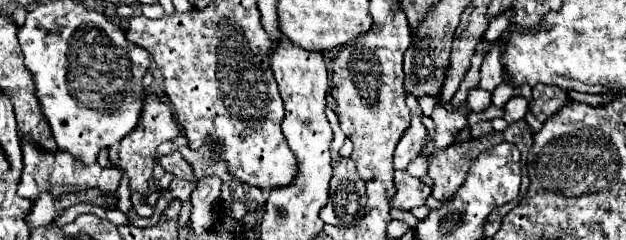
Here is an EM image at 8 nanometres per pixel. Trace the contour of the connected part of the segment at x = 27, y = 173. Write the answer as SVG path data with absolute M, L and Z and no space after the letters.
M22 138L22 154L24 154L24 170L22 170L22 176L18 182L18 194L28 200L34 200L44 190L62 194L66 190L84 190L84 188L96 186L104 192L114 192L122 178L120 168L112 168L112 166L102 168L98 162L84 164L76 156L68 154L66 150L56 150L56 152L36 150L36 146L32 146L32 142L28 142L28 138Z

